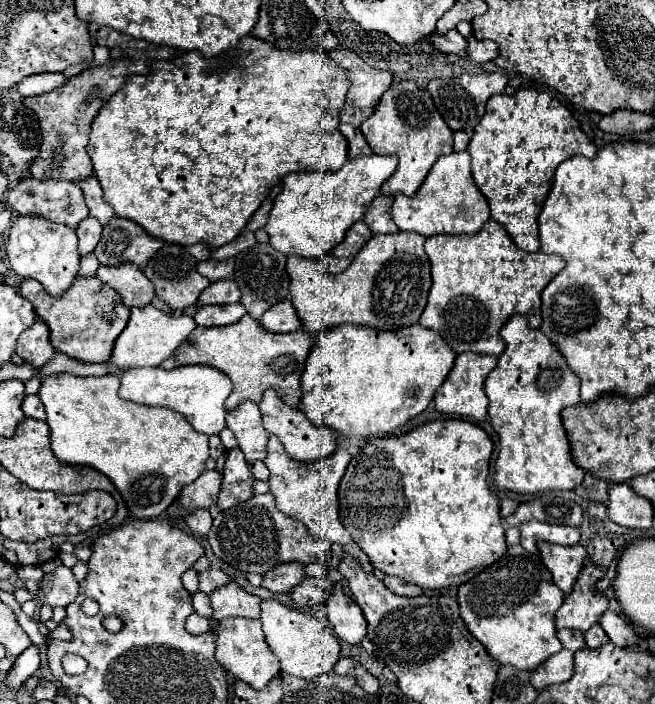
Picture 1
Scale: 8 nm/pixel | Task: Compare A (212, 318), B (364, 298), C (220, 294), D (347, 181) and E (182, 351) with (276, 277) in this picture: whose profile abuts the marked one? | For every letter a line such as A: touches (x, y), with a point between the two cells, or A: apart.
A: touches (243, 306)
B: touches (288, 276)
C: touches (238, 288)
D: touches (276, 249)
E: touches (251, 316)

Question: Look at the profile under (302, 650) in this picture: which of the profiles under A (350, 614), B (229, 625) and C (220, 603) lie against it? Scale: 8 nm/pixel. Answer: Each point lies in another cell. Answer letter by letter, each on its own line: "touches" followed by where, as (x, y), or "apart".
A: touches (333, 632)
B: touches (269, 646)
C: touches (260, 609)

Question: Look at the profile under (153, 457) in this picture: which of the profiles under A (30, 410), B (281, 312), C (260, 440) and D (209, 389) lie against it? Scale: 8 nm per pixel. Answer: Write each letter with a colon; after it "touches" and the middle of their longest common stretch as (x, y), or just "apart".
A: touches (43, 405)
B: apart
C: apart
D: touches (158, 406)

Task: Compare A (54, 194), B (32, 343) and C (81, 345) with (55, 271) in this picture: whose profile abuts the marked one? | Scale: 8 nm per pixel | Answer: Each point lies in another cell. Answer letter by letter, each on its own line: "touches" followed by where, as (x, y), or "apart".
A: touches (47, 219)
B: apart
C: touches (44, 287)

